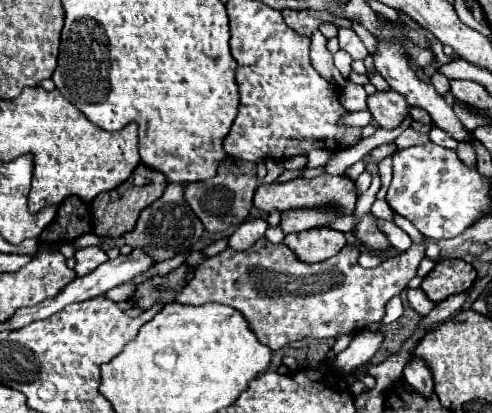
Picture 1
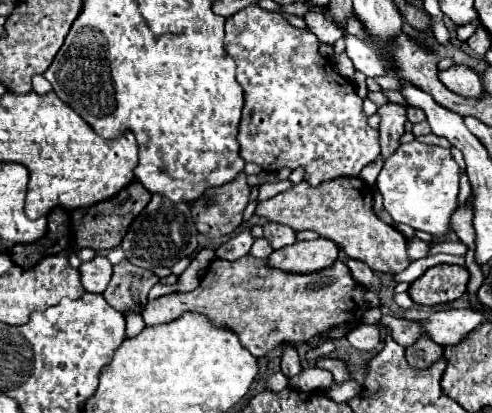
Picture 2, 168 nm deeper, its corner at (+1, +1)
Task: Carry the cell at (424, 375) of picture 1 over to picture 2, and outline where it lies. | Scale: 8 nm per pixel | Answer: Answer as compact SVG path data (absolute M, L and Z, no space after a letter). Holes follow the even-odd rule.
M426 336L418 338L416 344L406 348L406 360L410 366L416 366L416 368L430 366L432 362L436 362L436 358L440 358L440 354L444 354L444 350Z

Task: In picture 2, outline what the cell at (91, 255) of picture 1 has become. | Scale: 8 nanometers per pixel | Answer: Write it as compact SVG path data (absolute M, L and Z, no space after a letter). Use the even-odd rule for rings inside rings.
M96 256L92 262L84 262L80 266L80 276L86 292L102 294L112 278L112 264L104 256Z

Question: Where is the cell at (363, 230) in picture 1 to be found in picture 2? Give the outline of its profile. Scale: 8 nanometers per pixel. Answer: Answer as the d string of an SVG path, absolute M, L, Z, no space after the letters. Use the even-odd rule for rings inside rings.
M336 178L336 182L324 182L324 186L316 188L306 186L306 182L300 182L298 186L266 202L260 202L256 206L256 214L264 216L270 222L284 224L296 232L312 230L318 236L336 242L348 258L366 262L374 272L402 272L412 262L406 254L408 240L396 228L388 226L393 225L394 221L386 210L382 209L378 216L374 214L372 194L372 188L360 178Z

